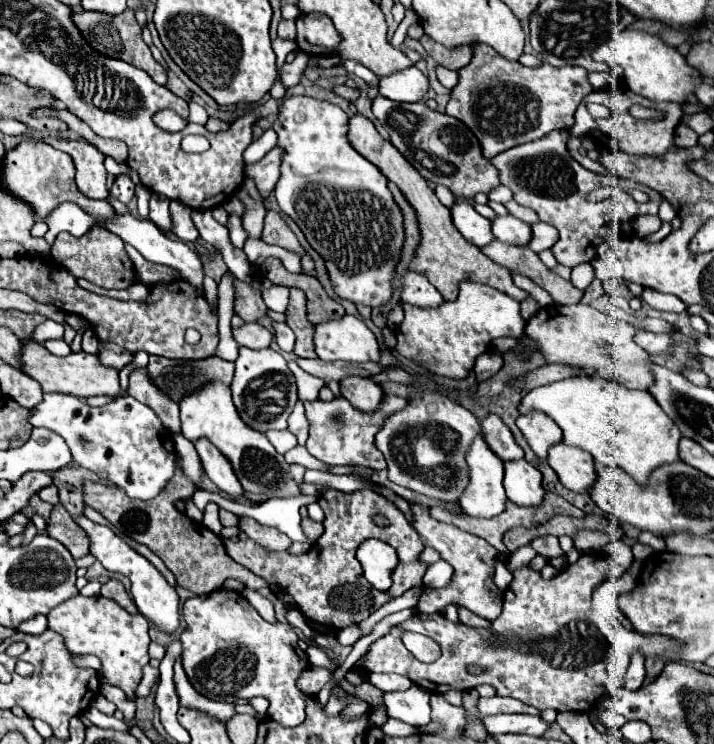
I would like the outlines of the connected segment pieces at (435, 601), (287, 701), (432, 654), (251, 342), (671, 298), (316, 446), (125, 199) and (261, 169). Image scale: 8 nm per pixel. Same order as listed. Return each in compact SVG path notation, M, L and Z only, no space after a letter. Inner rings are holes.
M413 503L411 513L413 513L413 519L415 519L413 527L423 537L425 545L433 547L441 555L441 559L447 561L453 567L453 577L451 577L449 585L441 587L441 589L429 589L427 587L423 591L423 595L419 597L417 611L421 611L421 613L441 613L445 609L445 605L455 603L459 607L467 607L469 611L475 611L477 615L481 615L481 617L485 617L489 621L495 621L499 617L499 613L501 613L501 597L491 593L487 589L485 581L487 581L489 575L495 573L497 549L493 545L485 543L485 539L481 539L477 535L471 535L471 533L465 533L455 525L435 521L429 515L429 507L425 507L421 503Z
M215 589L207 595L191 597L183 603L183 619L185 631L181 633L183 641L183 667L191 681L191 685L205 697L213 701L233 703L235 699L251 699L265 697L269 701L269 715L277 723L285 727L301 725L305 719L305 695L297 689L295 681L301 671L307 667L307 655L299 649L297 633L287 621L265 621L257 609L237 591L231 589Z
M405 633L403 635L403 643L409 647L409 651L425 661L425 663L433 663L439 655L439 649L437 649L437 643L433 643L433 639L425 637L425 635L419 635L419 633Z
M243 323L241 327L233 327L231 331L235 341L241 347L249 347L249 349L265 349L273 339L273 333L261 327L259 323Z
M643 289L641 293L641 299L653 307L653 309L659 309L659 311L673 311L673 313L681 313L687 309L687 305L675 297L675 295L667 295L667 293L659 293L659 291L653 291L653 289Z
M383 395L379 409L371 413L359 411L345 397L337 397L329 403L321 399L305 401L305 411L307 411L307 421L309 421L309 439L307 439L309 453L329 465L361 465L373 471L385 469L387 467L385 457L381 455L381 451L377 451L373 437L381 429L385 415L391 415L393 411L399 411L401 407L405 407L405 401L407 399L397 397L397 395Z
M113 185L111 189L111 197L119 199L125 205L131 201L133 195L135 195L135 185Z
M275 147L271 151L269 157L261 159L259 163L255 165L247 165L245 167L245 175L253 179L259 195L263 199L269 197L269 193L275 189L277 185L277 179L279 179L279 165L281 165L281 151L279 147Z

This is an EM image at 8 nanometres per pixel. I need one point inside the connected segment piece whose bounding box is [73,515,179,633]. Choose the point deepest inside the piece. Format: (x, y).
(156, 599)

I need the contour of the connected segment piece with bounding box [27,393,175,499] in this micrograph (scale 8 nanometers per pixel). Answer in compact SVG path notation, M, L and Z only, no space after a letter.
M45 393L43 401L35 405L27 417L27 421L33 427L47 427L67 441L73 461L95 471L101 479L111 481L113 485L121 487L129 497L137 499L153 499L163 491L169 477L175 473L175 445L173 435L163 427L163 423L153 415L149 407L143 403L137 403L133 397L123 395L117 401L105 405L105 407L89 407L81 397L67 395L67 393Z

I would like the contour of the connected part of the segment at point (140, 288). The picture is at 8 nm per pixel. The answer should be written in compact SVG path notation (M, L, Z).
M79 279L77 283L79 283L79 287L93 291L97 295L109 295L109 297L117 297L117 299L123 301L145 301L145 297L149 293L149 287L145 287L143 283L135 283L135 285L131 285L127 289L119 289L119 291L117 289L101 289L101 287L85 281L85 279Z

